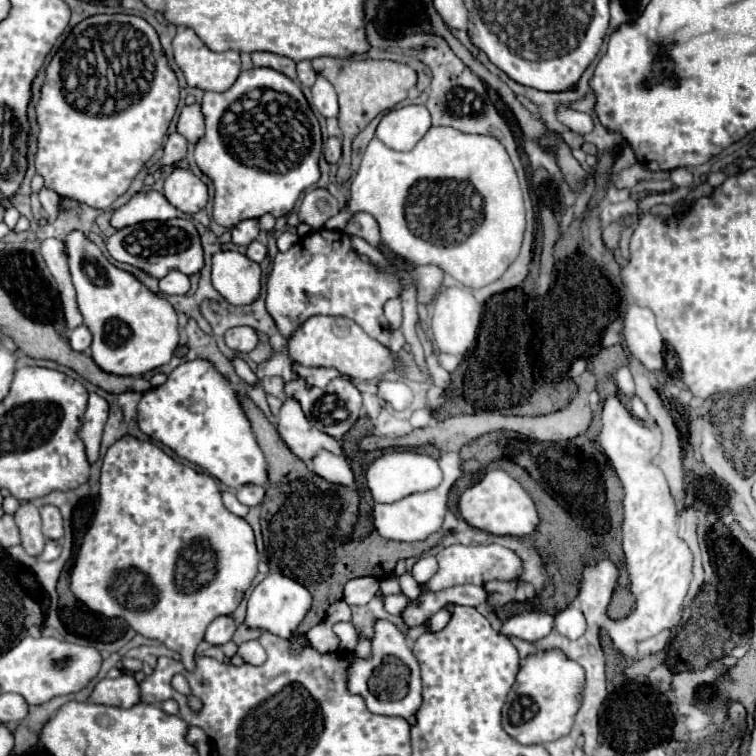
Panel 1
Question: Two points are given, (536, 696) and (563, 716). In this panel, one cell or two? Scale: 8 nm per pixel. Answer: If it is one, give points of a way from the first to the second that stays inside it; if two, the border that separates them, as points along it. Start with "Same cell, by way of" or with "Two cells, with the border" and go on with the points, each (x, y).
Same cell, by way of (549, 706)

